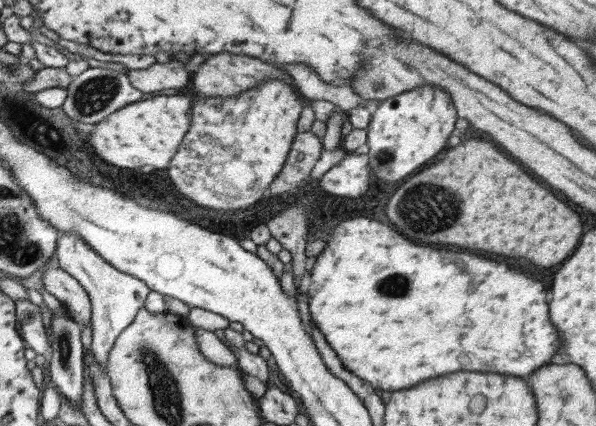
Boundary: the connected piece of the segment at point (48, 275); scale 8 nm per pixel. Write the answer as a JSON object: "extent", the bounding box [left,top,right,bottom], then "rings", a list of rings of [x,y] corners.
{"extent":[42,264,90,327],"rings":[[[48,264],[43,265],[42,282],[45,291],[61,304],[61,310],[68,319],[73,320],[80,327],[89,327],[90,299],[78,285],[77,280],[58,266],[53,267]]]}

